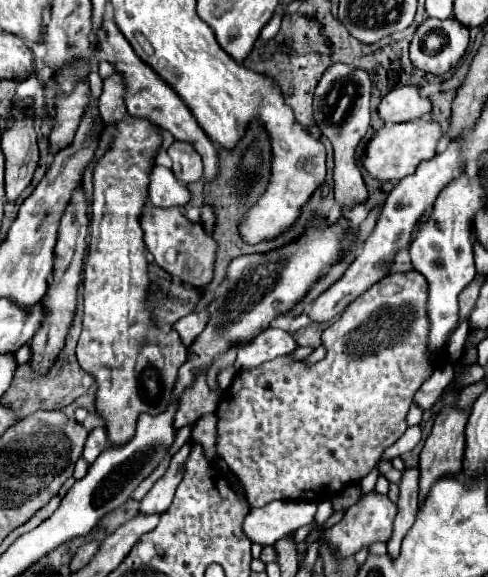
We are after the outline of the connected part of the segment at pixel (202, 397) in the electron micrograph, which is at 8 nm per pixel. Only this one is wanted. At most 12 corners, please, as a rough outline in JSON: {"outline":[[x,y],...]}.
{"outline":[[206,375],[180,395],[176,429],[214,413],[220,397]]}

